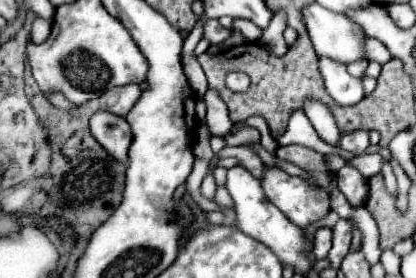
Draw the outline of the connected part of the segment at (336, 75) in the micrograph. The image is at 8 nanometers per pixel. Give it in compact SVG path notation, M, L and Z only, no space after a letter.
M320 59L320 73L324 77L324 85L328 95L342 107L346 105L356 105L358 101L364 99L364 89L362 89L362 81L348 75L346 65L326 59Z

